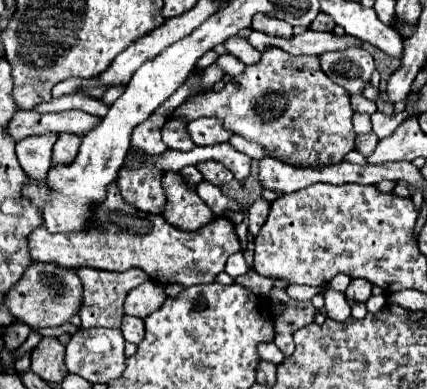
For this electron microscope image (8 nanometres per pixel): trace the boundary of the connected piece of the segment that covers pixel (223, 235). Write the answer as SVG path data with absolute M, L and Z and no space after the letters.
M113 182L107 190L107 200L95 210L95 216L105 222L105 230L85 230L85 232L69 232L69 234L49 234L45 226L37 228L29 236L29 250L33 260L37 262L59 262L61 266L67 268L79 268L79 266L89 266L89 268L99 268L99 270L109 270L109 272L125 272L129 268L141 268L143 272L149 274L149 278L157 284L179 284L183 288L189 288L193 284L209 284L215 282L217 274L225 270L225 262L231 254L239 252L239 240L235 234L235 226L231 220L225 216L215 216L211 224L195 230L195 232L183 232L175 226L171 226L163 216L155 214L145 214L141 210L135 210L133 206L125 204L117 184Z

